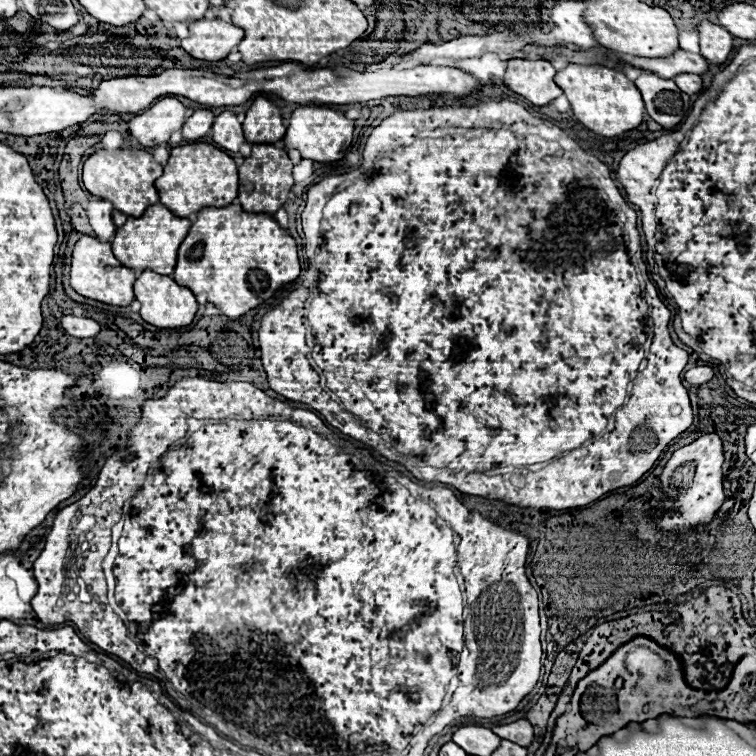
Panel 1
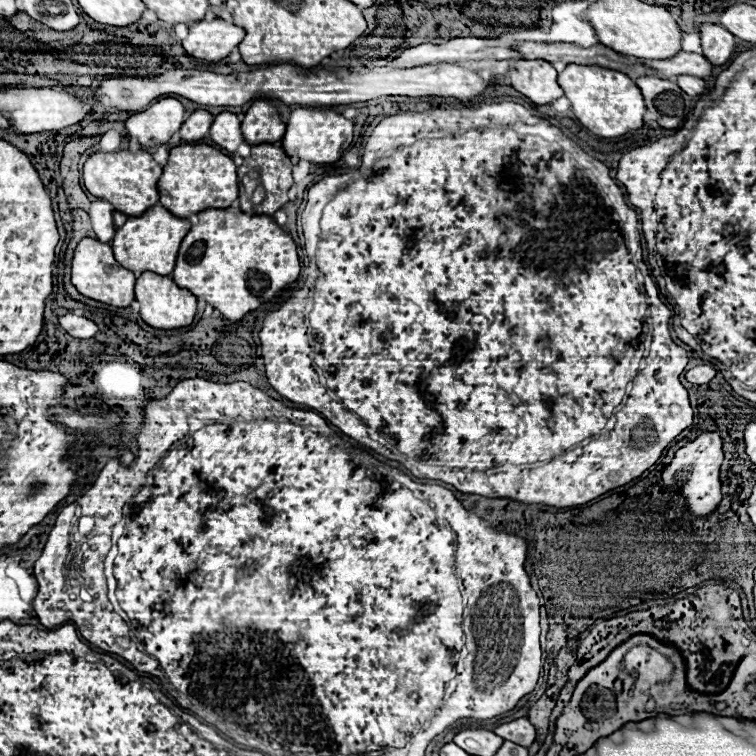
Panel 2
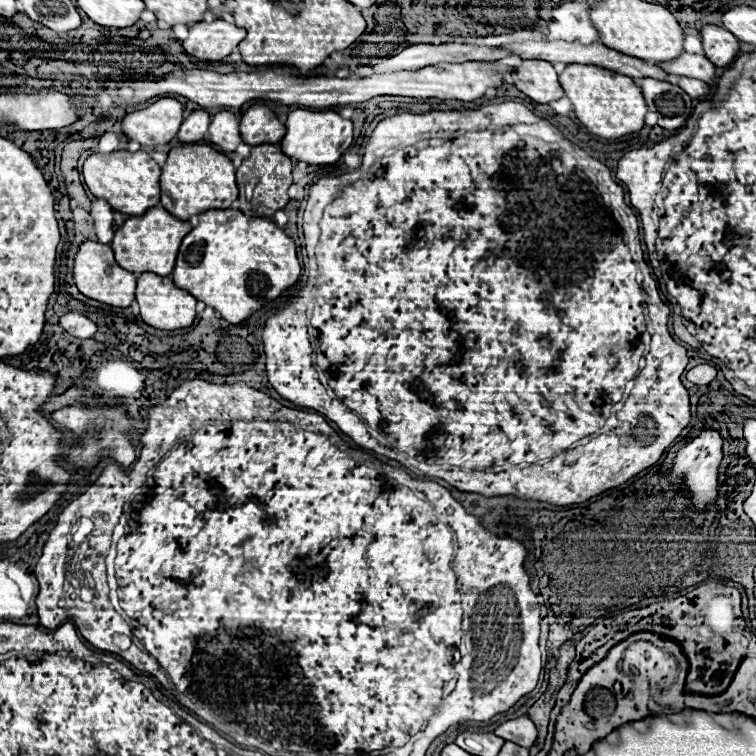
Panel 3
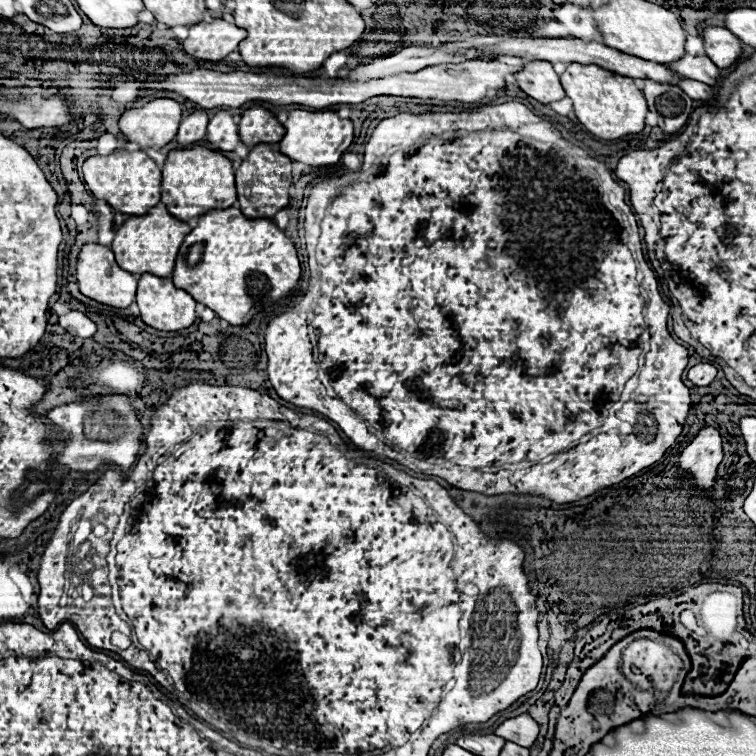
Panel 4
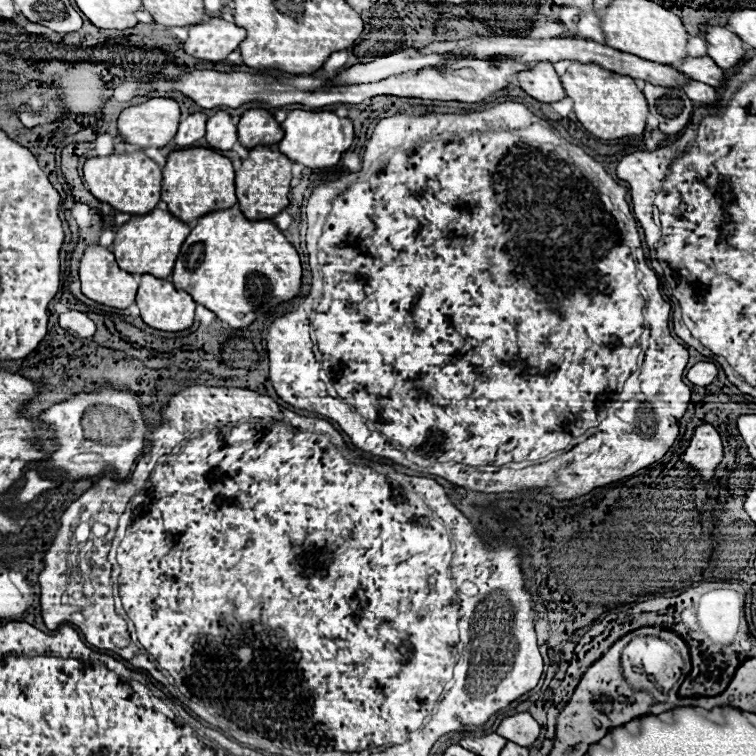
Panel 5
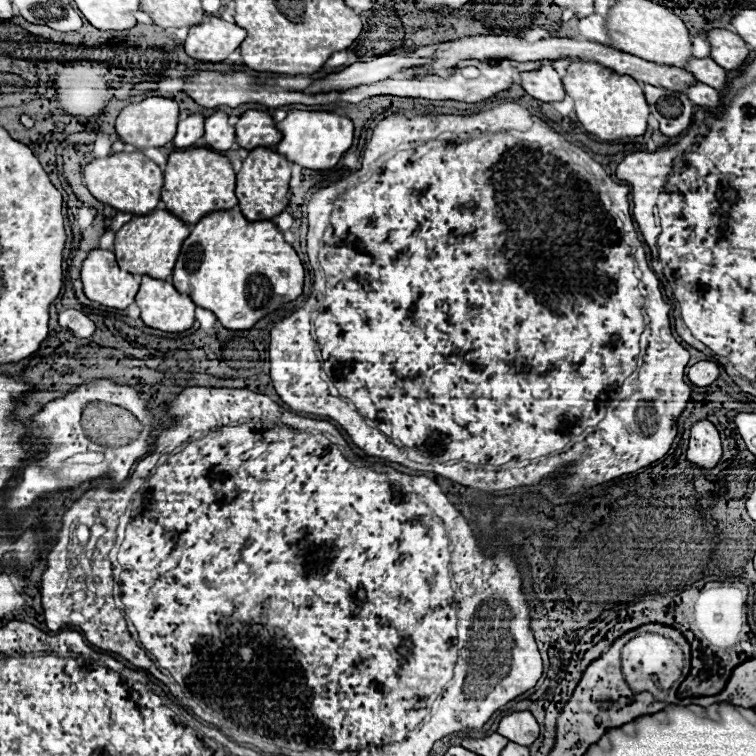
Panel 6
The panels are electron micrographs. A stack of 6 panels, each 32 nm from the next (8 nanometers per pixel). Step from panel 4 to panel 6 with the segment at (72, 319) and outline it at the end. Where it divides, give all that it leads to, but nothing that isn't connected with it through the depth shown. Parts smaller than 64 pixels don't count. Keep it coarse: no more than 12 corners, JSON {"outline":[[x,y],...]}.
{"outline":[[80,310],[60,312],[60,326],[90,338],[94,322]]}

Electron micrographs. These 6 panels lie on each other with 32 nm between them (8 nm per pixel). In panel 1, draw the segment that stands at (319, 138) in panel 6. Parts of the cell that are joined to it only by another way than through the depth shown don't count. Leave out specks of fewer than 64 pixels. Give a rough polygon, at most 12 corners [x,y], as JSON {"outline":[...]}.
{"outline":[[326,106],[292,112],[284,142],[306,160],[336,162],[354,122]]}

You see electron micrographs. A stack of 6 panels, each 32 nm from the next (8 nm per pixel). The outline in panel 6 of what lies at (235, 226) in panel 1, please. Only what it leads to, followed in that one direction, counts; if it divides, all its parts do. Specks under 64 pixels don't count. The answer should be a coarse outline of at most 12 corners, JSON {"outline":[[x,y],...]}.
{"outline":[[206,214],[174,286],[228,330],[296,300],[304,268],[274,222]]}

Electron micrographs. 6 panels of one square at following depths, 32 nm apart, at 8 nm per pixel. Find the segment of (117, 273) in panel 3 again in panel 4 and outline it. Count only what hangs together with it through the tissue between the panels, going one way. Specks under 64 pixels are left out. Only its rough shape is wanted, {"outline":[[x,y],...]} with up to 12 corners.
{"outline":[[86,244],[78,256],[80,292],[128,308],[138,278],[108,246]]}

